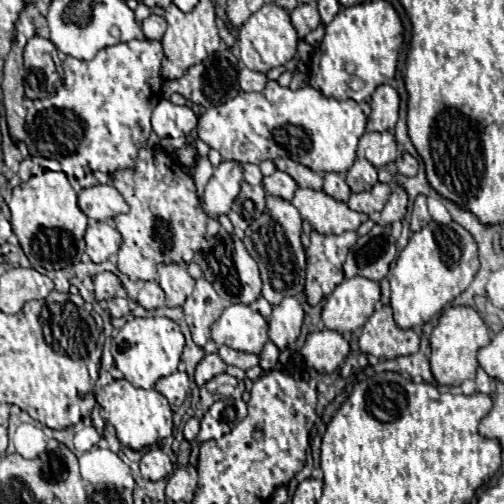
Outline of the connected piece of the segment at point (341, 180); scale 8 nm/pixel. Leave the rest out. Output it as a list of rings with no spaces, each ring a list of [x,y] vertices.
[[[326,172],[324,176],[324,192],[330,194],[332,198],[336,200],[342,200],[342,202],[348,202],[350,198],[350,186],[346,184],[346,178],[344,174],[340,172]]]

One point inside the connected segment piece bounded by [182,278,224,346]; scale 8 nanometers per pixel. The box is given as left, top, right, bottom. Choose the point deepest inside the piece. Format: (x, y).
(203, 306)

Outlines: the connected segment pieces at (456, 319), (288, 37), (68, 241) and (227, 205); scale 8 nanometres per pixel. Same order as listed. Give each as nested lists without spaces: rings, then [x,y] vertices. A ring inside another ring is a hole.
[[[448,306],[442,312],[430,336],[430,348],[432,348],[430,366],[432,366],[432,374],[436,382],[442,386],[460,386],[466,378],[476,378],[476,368],[478,368],[476,352],[480,346],[486,346],[490,338],[492,338],[490,328],[486,326],[486,322],[480,318],[480,314],[474,308]]]
[[[276,4],[262,6],[238,30],[240,60],[244,62],[246,68],[256,70],[256,72],[268,72],[272,68],[284,66],[290,58],[294,58],[296,46],[298,46],[298,34],[294,30],[292,22],[290,22],[290,16],[288,16],[288,12],[284,8],[280,8]]]
[[[46,170],[32,176],[28,182],[22,182],[14,188],[14,196],[8,206],[12,212],[12,230],[18,236],[26,258],[36,270],[64,270],[85,253],[84,234],[88,218],[78,208],[76,192],[64,172]]]
[[[222,160],[218,166],[214,166],[212,178],[206,184],[204,198],[200,200],[206,214],[218,218],[220,214],[228,214],[232,208],[232,202],[236,200],[236,194],[240,192],[242,182],[242,164],[232,160]]]

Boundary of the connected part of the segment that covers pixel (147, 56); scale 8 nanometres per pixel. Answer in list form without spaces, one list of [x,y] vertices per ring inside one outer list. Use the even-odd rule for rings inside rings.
[[[130,40],[120,42],[114,46],[108,46],[100,50],[90,62],[66,58],[64,68],[64,80],[60,84],[60,90],[54,92],[54,96],[48,96],[40,100],[42,108],[34,116],[32,126],[28,126],[30,136],[34,138],[38,152],[44,158],[62,158],[70,154],[70,144],[74,144],[78,157],[86,158],[86,173],[100,171],[112,174],[118,168],[132,166],[138,150],[142,148],[144,140],[152,132],[150,126],[150,114],[158,100],[162,98],[162,44],[154,40]]]

